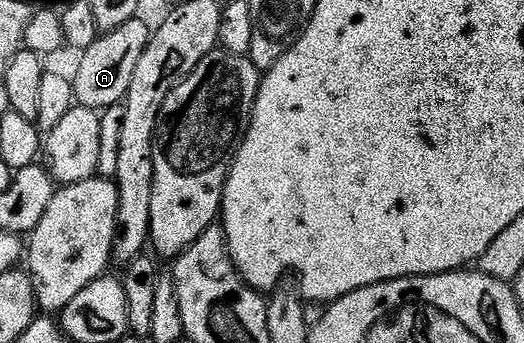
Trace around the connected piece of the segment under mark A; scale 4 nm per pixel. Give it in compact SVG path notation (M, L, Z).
M134 19L123 23L118 29L102 32L97 41L85 49L79 75L72 82L76 104L104 111L124 102L131 87L131 75L135 75L135 67L139 67L139 59L148 47L151 36L151 25L141 20Z

